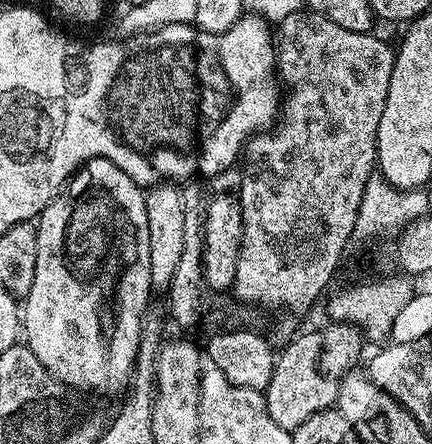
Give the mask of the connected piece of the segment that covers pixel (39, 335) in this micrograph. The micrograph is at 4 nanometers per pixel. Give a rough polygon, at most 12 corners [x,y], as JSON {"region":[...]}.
{"region":[[87,161],[37,218],[24,341],[75,391],[134,375],[143,186]]}

